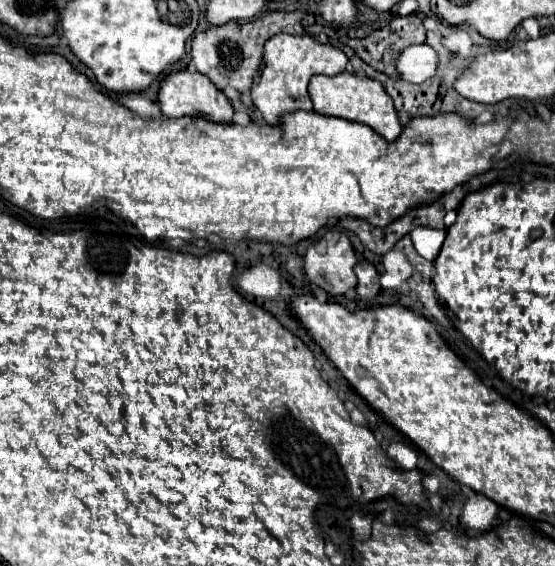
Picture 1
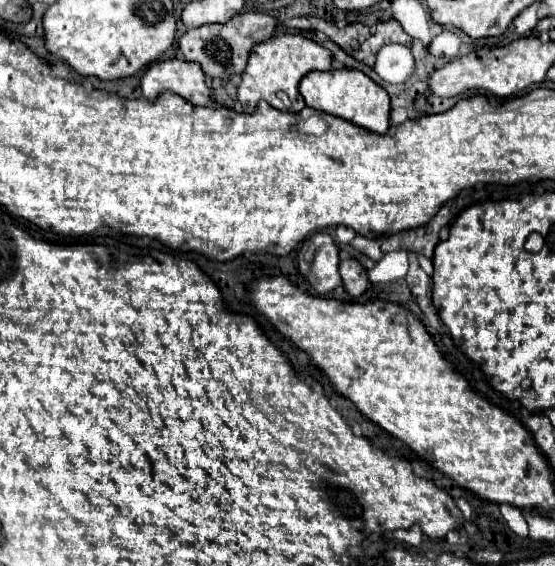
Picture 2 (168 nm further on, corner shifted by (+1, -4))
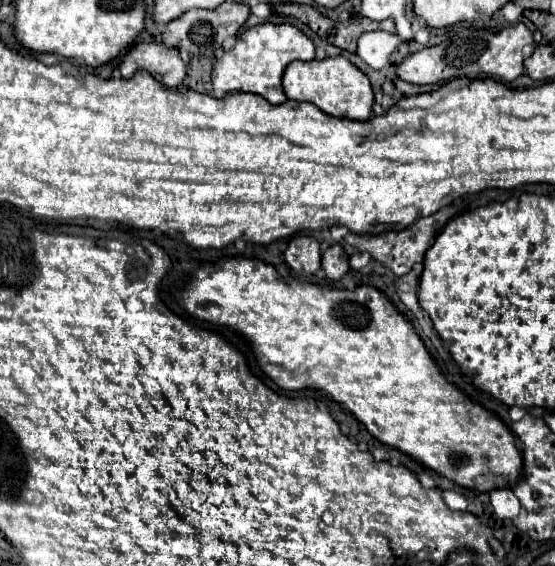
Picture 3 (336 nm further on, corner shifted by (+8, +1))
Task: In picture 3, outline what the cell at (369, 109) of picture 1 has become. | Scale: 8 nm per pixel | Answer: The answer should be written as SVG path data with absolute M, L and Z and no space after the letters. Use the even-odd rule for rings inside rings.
M342 56L312 60L312 62L300 62L300 60L292 62L282 76L282 86L290 100L312 102L330 116L348 118L348 120L370 120L372 118L374 92L372 92L370 80L362 70L358 70L354 64L350 64Z

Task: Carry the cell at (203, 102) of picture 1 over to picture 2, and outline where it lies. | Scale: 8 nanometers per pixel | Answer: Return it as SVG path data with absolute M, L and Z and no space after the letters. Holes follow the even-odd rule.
M165 59L151 63L141 77L141 91L145 99L157 99L163 91L173 91L193 105L211 105L211 89L199 65L183 59Z

